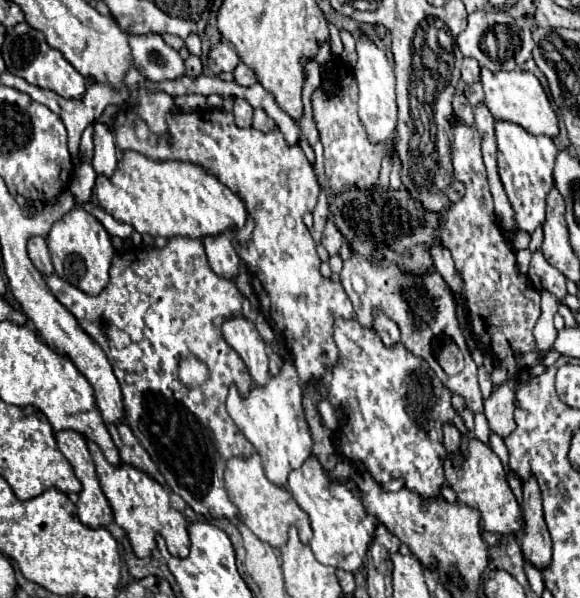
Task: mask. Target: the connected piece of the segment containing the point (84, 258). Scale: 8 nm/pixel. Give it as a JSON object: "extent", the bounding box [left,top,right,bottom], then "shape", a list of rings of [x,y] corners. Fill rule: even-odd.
{"extent":[46,208,114,296],"shape":[[[84,208],[70,210],[62,220],[58,220],[50,228],[46,240],[48,240],[54,272],[62,280],[70,282],[72,286],[80,288],[90,296],[96,296],[104,290],[104,286],[108,284],[108,268],[114,256],[114,248],[110,242],[110,234],[92,214],[88,214]]]}

